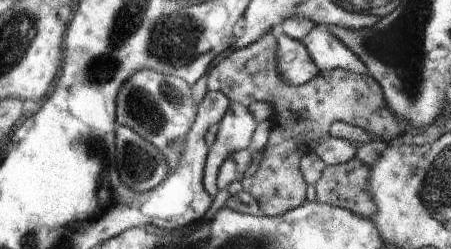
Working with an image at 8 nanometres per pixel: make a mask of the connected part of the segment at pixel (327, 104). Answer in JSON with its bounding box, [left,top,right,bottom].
[216,32,410,216]

